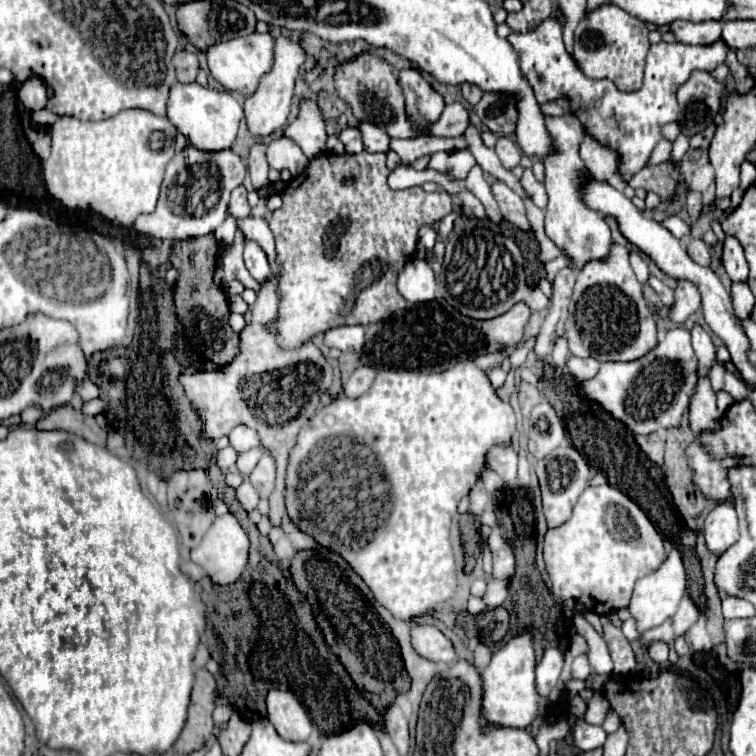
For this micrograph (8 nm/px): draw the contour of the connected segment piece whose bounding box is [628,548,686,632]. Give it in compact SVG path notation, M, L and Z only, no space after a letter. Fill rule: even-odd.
M672 548L672 552L666 556L666 560L660 564L660 568L642 576L634 586L634 594L632 594L632 602L630 602L628 610L636 618L638 630L646 632L648 628L654 628L654 626L662 624L666 618L674 616L680 596L684 596L684 594L686 594L686 572L684 572L682 556L676 548Z

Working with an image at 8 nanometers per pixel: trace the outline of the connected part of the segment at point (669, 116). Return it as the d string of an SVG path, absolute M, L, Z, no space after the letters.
M556 18L544 20L536 30L526 34L510 34L510 46L518 54L518 64L522 74L532 86L536 100L548 102L556 98L568 98L572 112L580 118L586 132L594 136L600 144L614 148L622 158L622 174L626 180L634 172L646 166L646 160L662 138L660 128L676 120L676 90L688 80L692 70L714 70L726 58L728 46L718 40L710 46L686 46L682 42L666 44L658 42L650 46L646 58L646 76L640 92L618 92L610 80L592 80L582 74L578 64L566 54L562 42L562 26Z

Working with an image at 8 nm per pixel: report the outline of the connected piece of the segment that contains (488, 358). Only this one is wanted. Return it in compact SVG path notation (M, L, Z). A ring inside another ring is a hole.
M499 350L494 353L479 354L476 358L473 358L473 362L483 370L487 370L499 368L503 359L504 353Z

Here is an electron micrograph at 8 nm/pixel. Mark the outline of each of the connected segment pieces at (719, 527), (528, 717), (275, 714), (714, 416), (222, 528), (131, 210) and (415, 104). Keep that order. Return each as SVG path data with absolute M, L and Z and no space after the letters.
M724 500L714 506L714 510L706 516L704 536L708 550L716 556L738 540L738 520L734 504Z
M526 628L516 634L504 648L494 652L490 664L482 672L484 680L484 718L490 724L528 728L534 718L548 716L548 700L536 690L536 652L534 652L534 628Z
M270 690L266 696L266 708L268 720L280 738L288 742L306 742L310 738L312 722L292 692Z
M698 374L696 388L690 396L688 420L694 436L700 436L704 430L722 428L722 412L716 406L716 392L706 374Z
M232 514L216 518L216 522L206 532L202 542L190 552L190 560L202 566L214 584L220 584L220 586L234 584L248 562L248 536Z
M130 108L100 122L82 122L72 116L60 116L52 124L52 154L44 164L44 180L48 192L68 208L92 208L104 218L122 226L132 226L136 216L150 214L156 208L160 184L166 164L174 156L176 128L166 116L156 116L148 110Z
M400 70L398 82L404 90L406 112L416 124L436 122L444 110L442 96L416 70Z

